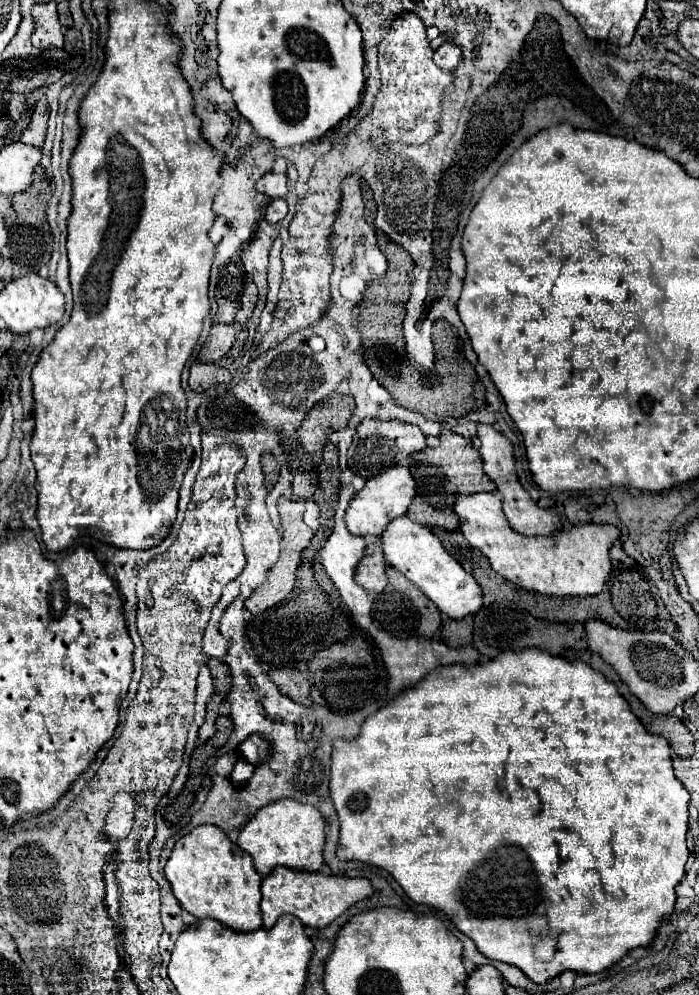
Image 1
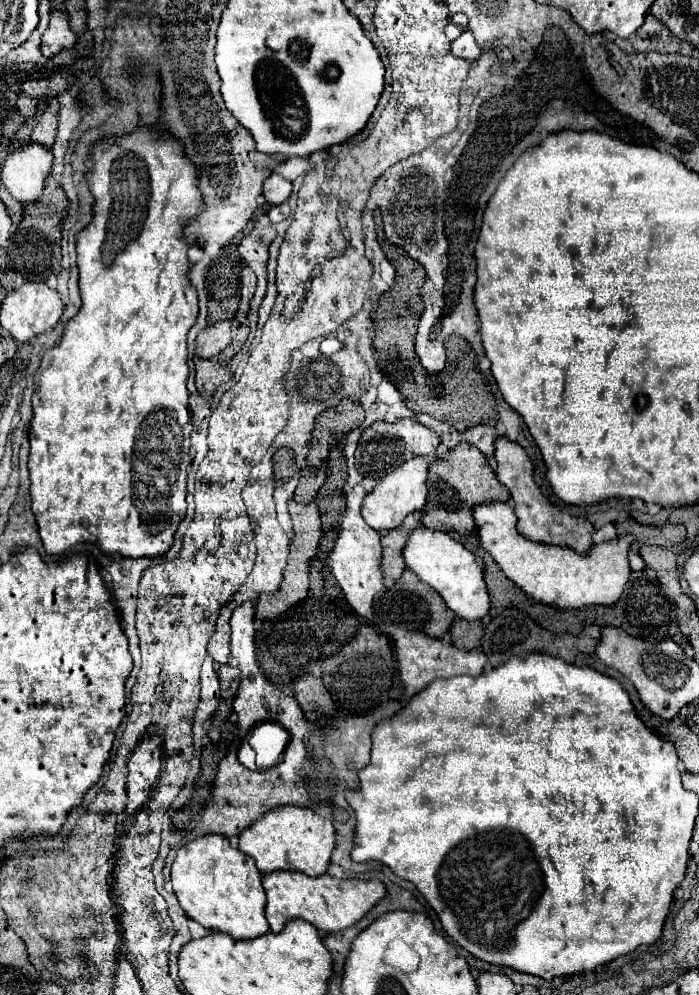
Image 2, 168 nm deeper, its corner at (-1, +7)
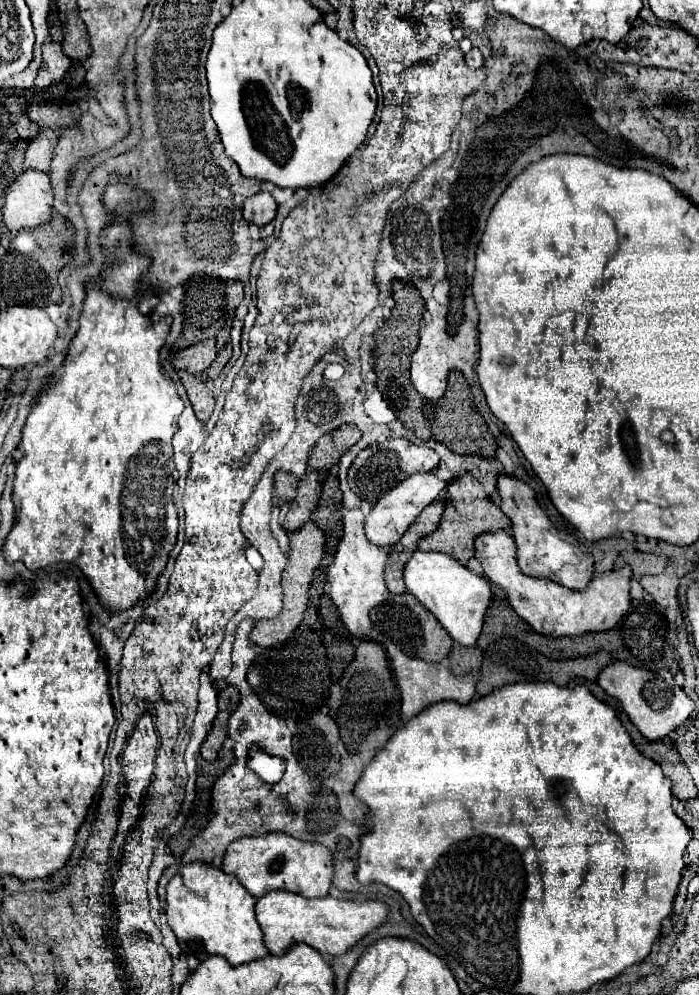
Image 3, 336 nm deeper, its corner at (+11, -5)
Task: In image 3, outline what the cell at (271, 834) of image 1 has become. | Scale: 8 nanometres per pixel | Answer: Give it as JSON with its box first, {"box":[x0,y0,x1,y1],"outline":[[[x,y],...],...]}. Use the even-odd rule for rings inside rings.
{"box":[222,833,334,899],"outline":[[[268,833],[232,841],[226,849],[222,869],[236,875],[256,899],[268,891],[290,891],[302,897],[326,897],[332,885],[334,861],[332,853],[320,843],[300,841],[286,833]]]}

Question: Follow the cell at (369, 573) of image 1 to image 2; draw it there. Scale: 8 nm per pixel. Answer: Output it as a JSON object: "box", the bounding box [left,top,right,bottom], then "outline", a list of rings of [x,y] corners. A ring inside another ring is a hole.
{"box":[380,513,422,581],"outline":[[[420,513],[418,515],[408,515],[400,527],[382,535],[382,563],[380,563],[380,567],[382,567],[382,573],[384,573],[386,579],[396,581],[402,575],[402,571],[406,567],[406,563],[402,559],[404,539],[406,539],[406,533],[412,527],[418,527],[418,525],[422,525],[420,523]]]}

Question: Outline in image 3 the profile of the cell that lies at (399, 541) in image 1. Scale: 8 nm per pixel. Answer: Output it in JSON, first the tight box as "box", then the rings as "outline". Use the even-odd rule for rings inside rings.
{"box":[404,551,494,647],"outline":[[[416,551],[404,569],[404,581],[408,591],[442,623],[456,643],[464,647],[476,645],[484,625],[484,615],[494,601],[494,591],[484,577],[472,573],[444,553]]]}

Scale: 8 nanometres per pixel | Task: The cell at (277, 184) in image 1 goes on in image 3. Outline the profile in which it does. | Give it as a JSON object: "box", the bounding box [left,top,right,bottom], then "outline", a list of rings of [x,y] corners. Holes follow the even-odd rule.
{"box":[242,191,278,227],"outline":[[[260,191],[260,193],[252,195],[244,203],[242,217],[248,223],[254,223],[258,227],[264,227],[264,225],[268,225],[276,217],[276,209],[278,209],[278,205],[276,205],[274,197],[268,191]]]}

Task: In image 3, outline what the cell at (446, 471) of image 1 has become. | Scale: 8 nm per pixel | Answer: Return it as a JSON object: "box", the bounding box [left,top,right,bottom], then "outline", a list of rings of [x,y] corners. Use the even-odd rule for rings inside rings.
{"box":[418,473,512,565],"outline":[[[464,473],[462,477],[454,479],[448,485],[446,499],[448,499],[448,507],[444,509],[444,519],[440,521],[440,527],[436,533],[420,539],[420,543],[418,543],[420,551],[446,553],[452,559],[456,559],[458,563],[466,565],[474,557],[474,539],[478,535],[512,527],[510,519],[492,503],[492,499],[484,493],[482,485],[470,473]]]}

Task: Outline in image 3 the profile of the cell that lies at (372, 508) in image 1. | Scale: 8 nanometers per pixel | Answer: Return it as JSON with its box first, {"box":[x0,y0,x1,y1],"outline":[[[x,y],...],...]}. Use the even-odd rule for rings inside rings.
{"box":[366,473,448,545],"outline":[[[418,473],[418,475],[410,475],[408,479],[404,479],[404,483],[396,485],[384,499],[380,499],[370,515],[366,517],[366,535],[374,545],[396,545],[402,535],[408,531],[408,527],[418,519],[418,515],[422,513],[422,509],[426,505],[430,505],[432,501],[436,501],[448,487],[448,481],[440,481],[436,475],[432,473]]]}

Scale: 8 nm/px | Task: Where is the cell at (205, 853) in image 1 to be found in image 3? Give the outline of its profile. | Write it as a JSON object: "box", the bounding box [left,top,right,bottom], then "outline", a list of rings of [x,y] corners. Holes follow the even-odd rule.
{"box":[166,863,270,965],"outline":[[[188,863],[182,865],[178,875],[168,883],[166,891],[166,915],[168,925],[178,937],[178,945],[188,953],[194,955],[198,961],[204,961],[210,955],[224,957],[230,965],[242,965],[256,959],[264,959],[270,955],[268,947],[264,945],[264,933],[254,917],[256,897],[252,897],[234,875],[226,875],[222,869],[204,863]]]}

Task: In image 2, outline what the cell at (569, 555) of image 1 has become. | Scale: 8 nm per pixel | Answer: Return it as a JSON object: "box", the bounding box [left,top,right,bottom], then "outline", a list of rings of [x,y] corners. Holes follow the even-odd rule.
{"box":[472,503,634,609],"outline":[[[482,503],[472,511],[482,547],[494,557],[504,575],[536,601],[562,609],[580,609],[584,605],[614,605],[620,599],[630,577],[628,547],[634,541],[632,533],[614,537],[610,541],[592,543],[588,551],[590,555],[578,555],[570,547],[536,543],[520,535],[516,531],[518,519],[508,503]]]}

